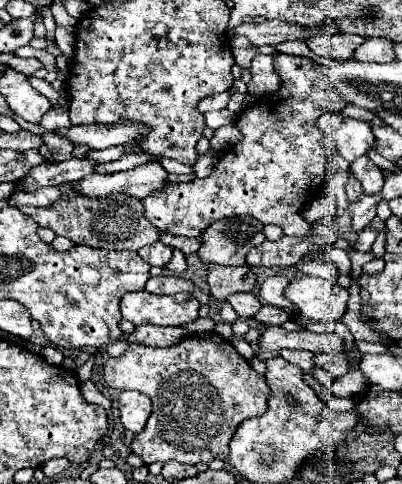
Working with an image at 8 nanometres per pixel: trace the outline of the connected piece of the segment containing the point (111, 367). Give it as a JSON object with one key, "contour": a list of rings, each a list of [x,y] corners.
{"contour":[[[217,333],[207,335],[189,335],[171,347],[147,347],[131,343],[129,349],[115,359],[105,363],[105,383],[115,389],[135,389],[147,395],[153,401],[153,413],[147,419],[145,429],[131,443],[131,451],[143,459],[145,465],[155,461],[179,461],[185,465],[209,463],[213,459],[227,459],[229,439],[235,435],[235,429],[241,421],[259,417],[267,411],[269,387],[265,377],[251,369],[247,359],[243,359],[229,341]]]}

